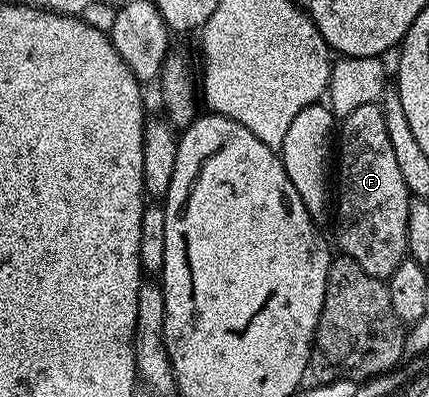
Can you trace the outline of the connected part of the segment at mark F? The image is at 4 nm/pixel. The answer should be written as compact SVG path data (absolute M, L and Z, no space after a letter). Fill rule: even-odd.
M379 103L361 105L353 113L342 116L337 131L337 179L339 175L339 251L355 259L365 273L387 281L401 265L407 255L407 222L409 205L413 198L401 177L397 166L397 156L393 153L393 144L389 142L389 133L385 129L383 108Z

